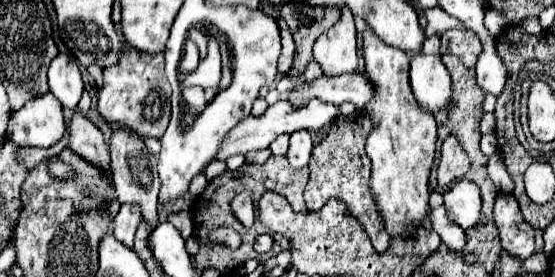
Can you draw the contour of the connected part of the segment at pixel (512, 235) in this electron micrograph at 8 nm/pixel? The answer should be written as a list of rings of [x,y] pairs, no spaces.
[[[499,194],[493,212],[503,250],[521,258],[531,256],[535,250],[535,228],[525,222],[517,200],[511,194]]]

